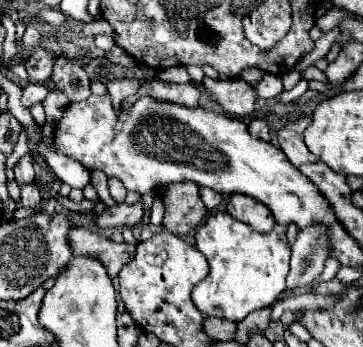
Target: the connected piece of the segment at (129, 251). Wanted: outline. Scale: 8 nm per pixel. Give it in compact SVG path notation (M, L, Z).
M72 228L68 232L68 244L74 256L86 256L102 262L110 278L116 278L122 266L130 262L136 252L136 248L130 244L114 244L112 240L86 228Z

